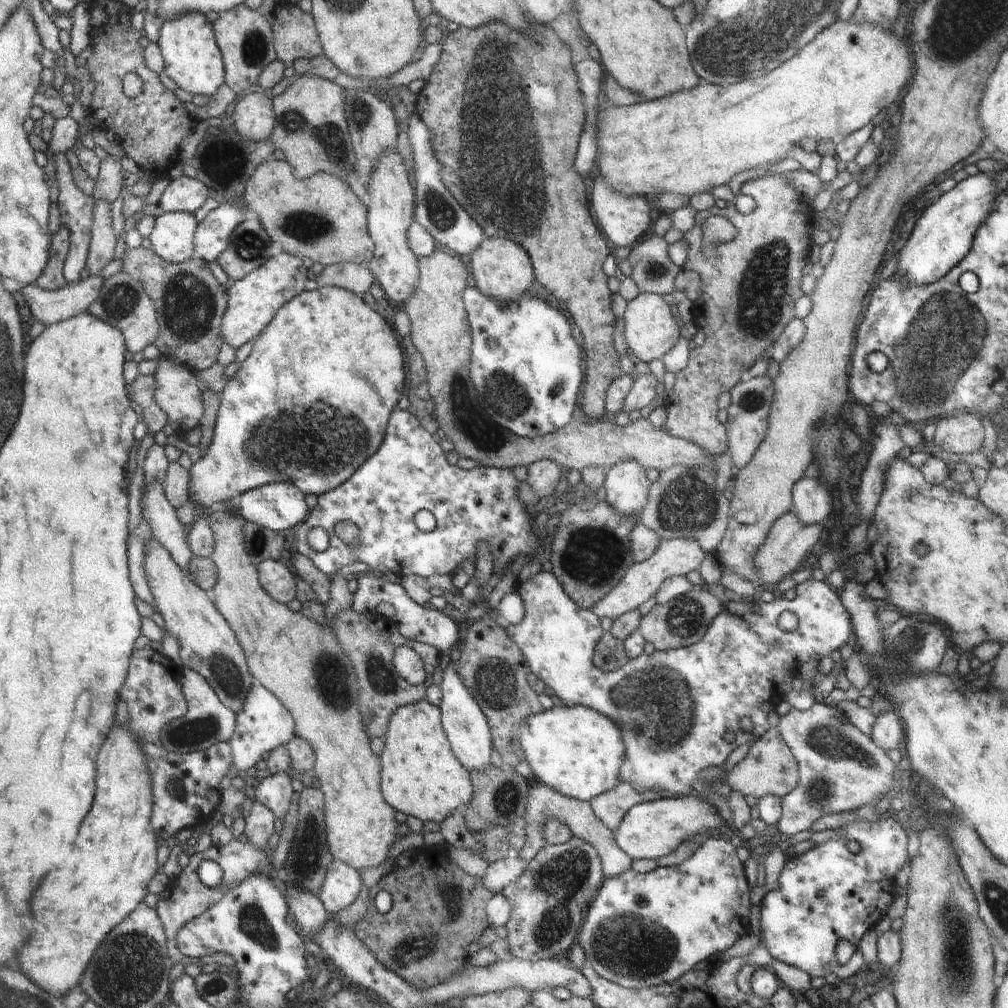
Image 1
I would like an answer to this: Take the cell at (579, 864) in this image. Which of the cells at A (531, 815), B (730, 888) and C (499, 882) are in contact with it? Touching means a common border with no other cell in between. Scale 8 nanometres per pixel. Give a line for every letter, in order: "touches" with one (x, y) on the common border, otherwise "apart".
A: touches (593, 847)
B: touches (598, 891)
C: touches (516, 878)

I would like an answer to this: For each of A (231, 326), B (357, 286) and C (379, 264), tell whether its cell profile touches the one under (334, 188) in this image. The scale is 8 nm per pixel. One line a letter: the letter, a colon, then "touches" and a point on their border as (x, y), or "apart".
A: touches (291, 253)
B: touches (346, 261)
C: touches (375, 249)

